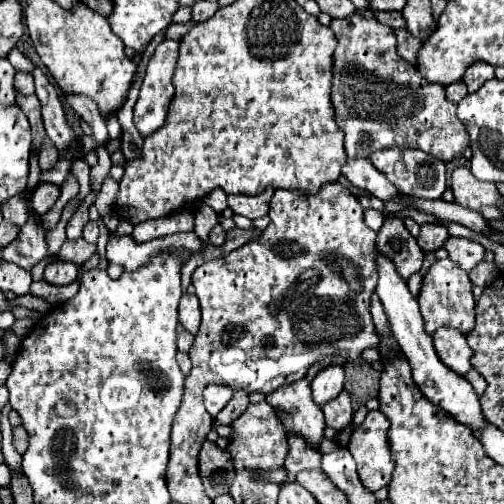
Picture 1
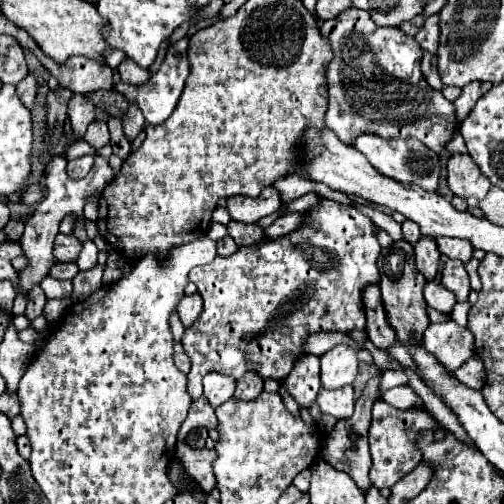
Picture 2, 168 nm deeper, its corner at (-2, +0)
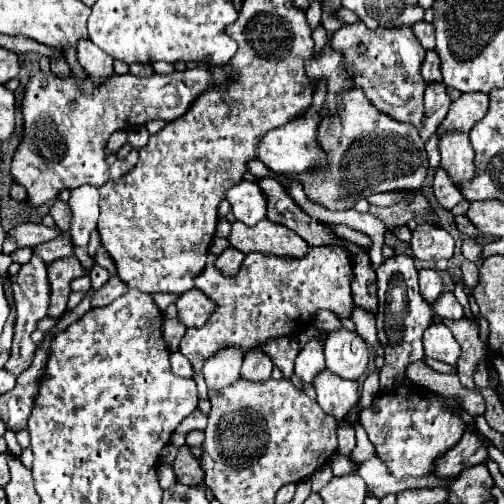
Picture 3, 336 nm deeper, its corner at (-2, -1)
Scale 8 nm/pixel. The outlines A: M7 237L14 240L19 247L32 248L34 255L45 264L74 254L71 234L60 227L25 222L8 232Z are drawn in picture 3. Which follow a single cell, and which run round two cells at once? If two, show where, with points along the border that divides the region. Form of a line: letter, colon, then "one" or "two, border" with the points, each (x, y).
A: two, border (70, 239), (68, 237), (57, 237), (39, 242), (32, 248)

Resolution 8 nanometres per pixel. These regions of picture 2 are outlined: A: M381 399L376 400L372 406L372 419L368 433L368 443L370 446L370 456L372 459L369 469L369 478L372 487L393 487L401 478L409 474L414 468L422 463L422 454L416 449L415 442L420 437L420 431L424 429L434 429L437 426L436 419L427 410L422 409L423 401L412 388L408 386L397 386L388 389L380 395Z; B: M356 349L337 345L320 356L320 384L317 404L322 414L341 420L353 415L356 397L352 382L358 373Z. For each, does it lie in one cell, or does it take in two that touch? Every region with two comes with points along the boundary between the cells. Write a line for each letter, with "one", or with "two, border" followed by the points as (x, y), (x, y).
A: two, border (381, 399), (401, 409), (407, 409), (411, 406), (419, 406), (421, 408)
B: two, border (351, 385), (346, 384), (337, 389), (321, 387)

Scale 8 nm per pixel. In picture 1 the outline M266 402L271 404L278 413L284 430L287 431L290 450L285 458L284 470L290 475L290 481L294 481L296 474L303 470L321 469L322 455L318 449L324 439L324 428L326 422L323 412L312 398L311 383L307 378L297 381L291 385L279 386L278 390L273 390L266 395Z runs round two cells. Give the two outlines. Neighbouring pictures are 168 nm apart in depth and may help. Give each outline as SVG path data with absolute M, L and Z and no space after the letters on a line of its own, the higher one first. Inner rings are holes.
M307 378L279 386L278 390L266 395L266 402L275 408L287 435L298 434L309 447L319 449L326 422L320 406L312 398L311 383Z
M298 434L288 435L288 441L290 450L283 468L290 475L290 481L294 481L296 474L303 470L321 469L322 455L318 450L309 447Z

